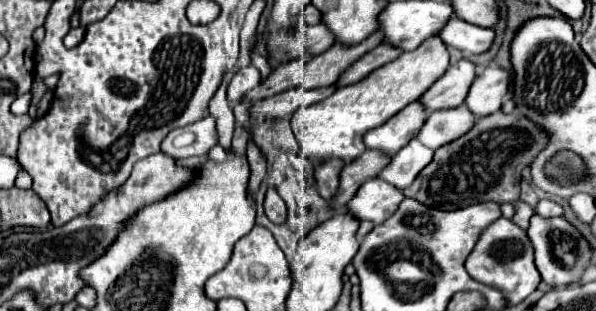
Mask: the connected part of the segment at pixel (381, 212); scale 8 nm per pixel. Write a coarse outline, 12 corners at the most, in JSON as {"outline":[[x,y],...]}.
{"outline":[[379,178],[357,190],[345,208],[377,226],[395,214],[403,192]]}

